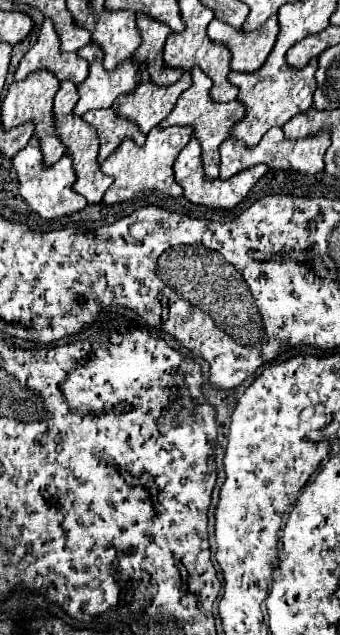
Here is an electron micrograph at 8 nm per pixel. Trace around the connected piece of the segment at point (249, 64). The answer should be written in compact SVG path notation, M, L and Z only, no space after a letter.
M270 16L268 24L264 24L264 28L258 28L252 34L236 32L232 26L228 26L216 18L208 24L208 38L212 42L224 44L232 54L230 70L246 72L246 74L256 72L266 62L266 58L276 42L276 34L278 34L276 16Z

